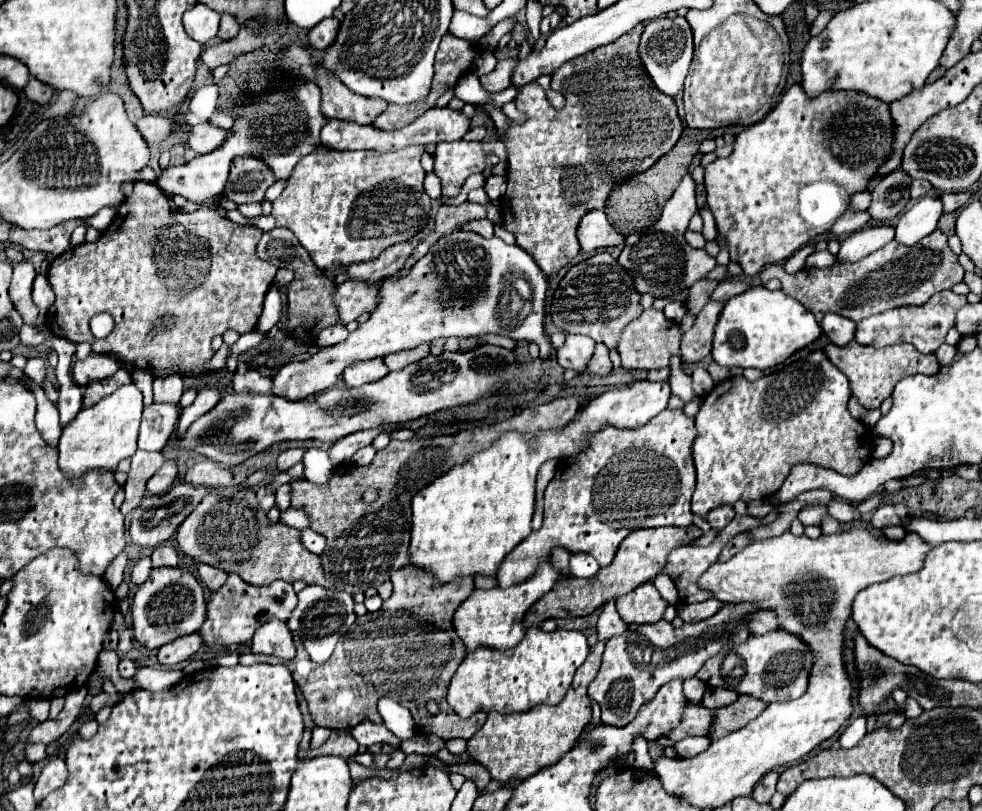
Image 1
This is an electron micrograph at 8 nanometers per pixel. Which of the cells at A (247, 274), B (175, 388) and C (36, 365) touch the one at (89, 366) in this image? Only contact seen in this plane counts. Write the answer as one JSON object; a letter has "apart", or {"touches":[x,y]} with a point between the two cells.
{"A":{"touches":[111,355]},"B":"apart","C":"apart"}

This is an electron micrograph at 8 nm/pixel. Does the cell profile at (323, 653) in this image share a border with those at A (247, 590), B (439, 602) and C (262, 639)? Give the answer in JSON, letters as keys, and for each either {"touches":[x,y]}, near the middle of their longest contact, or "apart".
{"A":{"touches":[294,607]},"B":{"touches":[331,652]},"C":{"touches":[289,629]}}

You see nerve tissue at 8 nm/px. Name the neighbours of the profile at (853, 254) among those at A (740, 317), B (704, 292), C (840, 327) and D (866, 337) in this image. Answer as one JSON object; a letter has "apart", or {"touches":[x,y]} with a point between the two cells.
{"A":"apart","B":"apart","C":"apart","D":"apart"}

